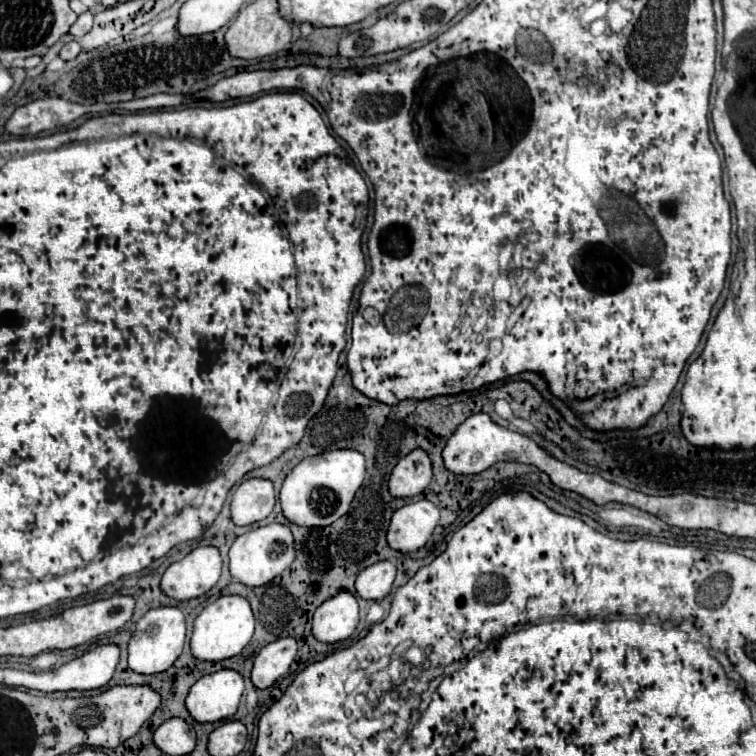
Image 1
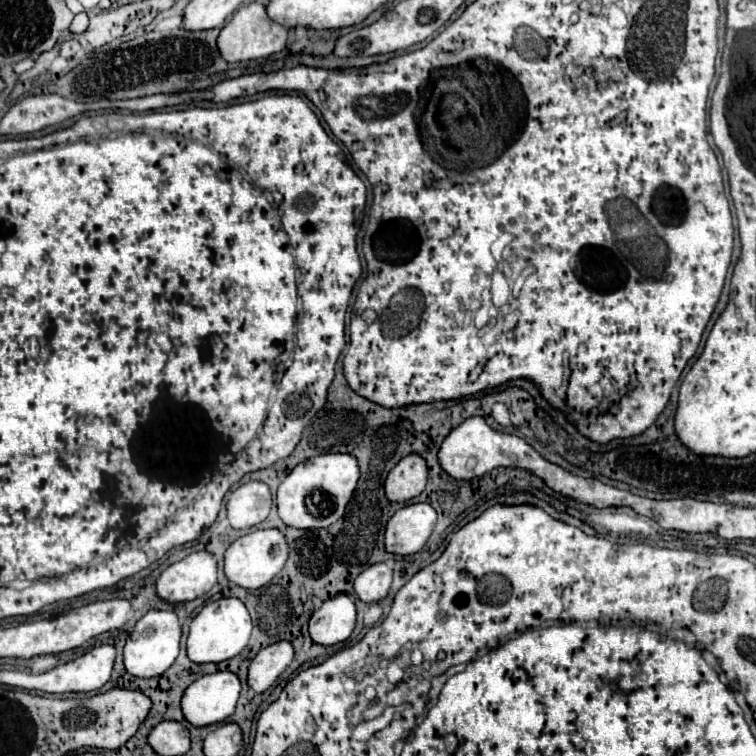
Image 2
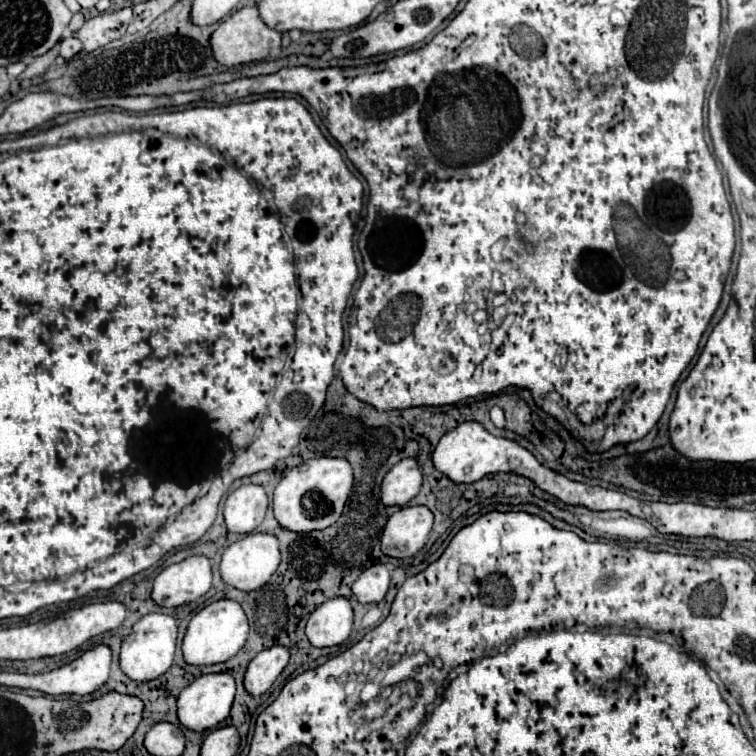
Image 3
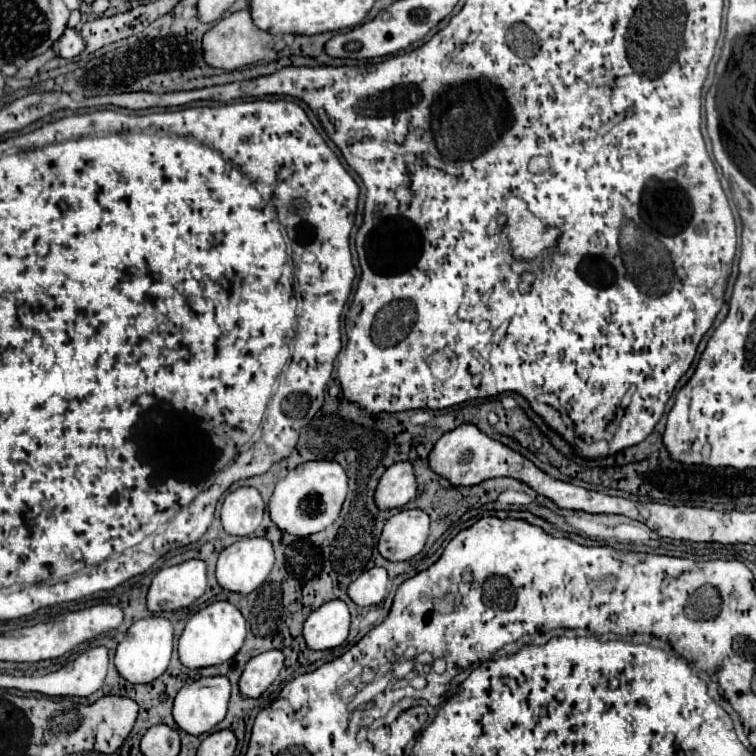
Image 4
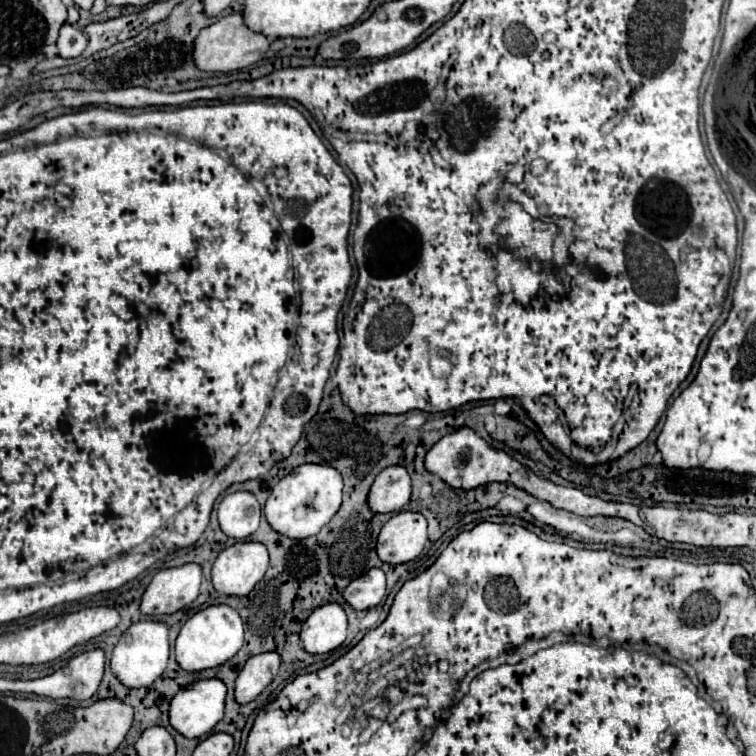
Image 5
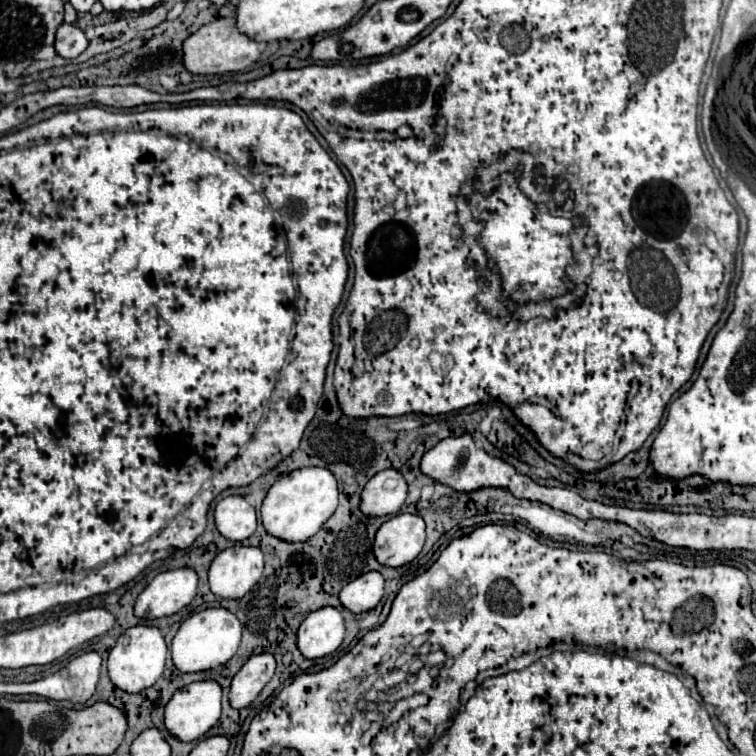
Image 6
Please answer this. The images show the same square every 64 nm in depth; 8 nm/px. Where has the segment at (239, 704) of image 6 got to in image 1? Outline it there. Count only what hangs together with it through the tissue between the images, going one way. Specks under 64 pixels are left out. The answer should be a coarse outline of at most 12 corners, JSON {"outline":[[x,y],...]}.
{"outline":[[294,638],[266,644],[254,660],[256,688],[272,686],[296,658]]}

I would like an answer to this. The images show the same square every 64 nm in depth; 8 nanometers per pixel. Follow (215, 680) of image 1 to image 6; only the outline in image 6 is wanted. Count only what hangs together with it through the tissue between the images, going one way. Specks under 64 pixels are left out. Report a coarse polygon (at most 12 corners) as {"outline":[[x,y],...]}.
{"outline":[[214,680],[180,688],[164,722],[182,742],[204,736],[222,712]]}

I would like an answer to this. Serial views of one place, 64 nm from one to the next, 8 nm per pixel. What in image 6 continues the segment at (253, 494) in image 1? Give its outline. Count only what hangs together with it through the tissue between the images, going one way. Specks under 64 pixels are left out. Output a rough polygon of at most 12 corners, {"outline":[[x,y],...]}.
{"outline":[[244,496],[216,506],[218,532],[242,542],[256,530],[256,508]]}

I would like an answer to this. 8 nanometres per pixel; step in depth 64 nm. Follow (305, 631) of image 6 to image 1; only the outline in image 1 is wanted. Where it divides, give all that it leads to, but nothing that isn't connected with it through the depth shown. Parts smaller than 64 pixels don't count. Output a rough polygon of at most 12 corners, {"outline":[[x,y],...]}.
{"outline":[[338,592],[318,606],[312,634],[340,642],[358,626],[358,602]]}

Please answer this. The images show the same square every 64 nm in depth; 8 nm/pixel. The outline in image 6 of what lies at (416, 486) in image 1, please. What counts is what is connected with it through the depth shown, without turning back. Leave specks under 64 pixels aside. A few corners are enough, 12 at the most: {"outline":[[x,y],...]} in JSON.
{"outline":[[378,472],[362,490],[368,516],[396,514],[408,496],[402,472]]}

